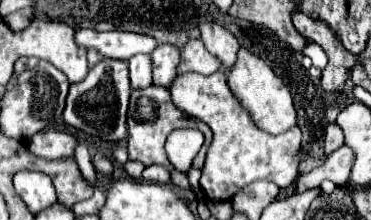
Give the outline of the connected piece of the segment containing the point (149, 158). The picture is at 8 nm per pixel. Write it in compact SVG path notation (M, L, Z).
M151 85L147 89L135 89L131 93L129 115L127 115L129 159L131 161L139 161L145 167L149 167L149 165L163 165L165 169L169 169L171 181L177 187L185 189L185 173L173 169L173 165L167 163L167 153L165 153L165 139L167 139L167 135L173 129L179 129L179 127L185 127L185 125L187 125L187 117L179 109L175 109L175 105L171 101L171 95L169 95L169 89L157 87L157 85Z

